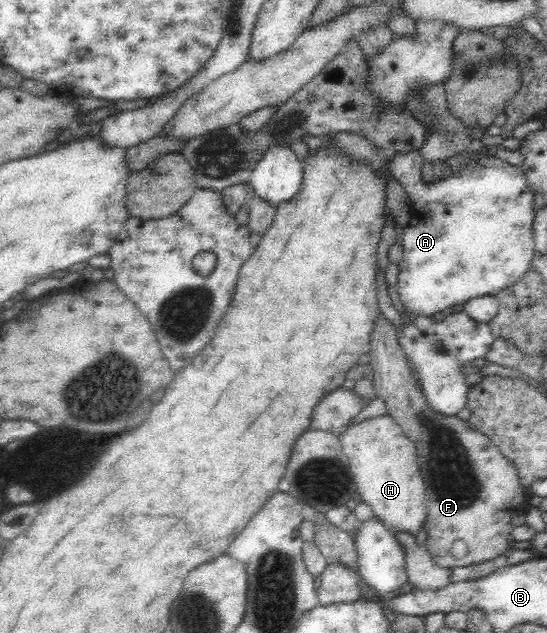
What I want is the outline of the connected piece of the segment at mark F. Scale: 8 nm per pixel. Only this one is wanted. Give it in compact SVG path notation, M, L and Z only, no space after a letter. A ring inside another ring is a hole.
M383 314L376 319L371 346L368 362L374 369L372 380L376 397L384 401L388 415L402 427L404 434L415 444L417 450L418 468L426 495L427 519L424 525L427 539L424 543L434 562L446 568L465 567L504 554L511 546L511 532L514 528L511 521L516 515L526 514L528 498L531 495L529 488L520 485L518 468L500 452L488 436L467 421L456 415L445 416L432 411L420 382L413 376L409 360L399 346L396 328ZM457 540L464 541L468 548L468 552L461 558L454 557L450 551Z

